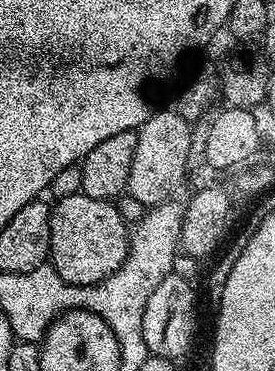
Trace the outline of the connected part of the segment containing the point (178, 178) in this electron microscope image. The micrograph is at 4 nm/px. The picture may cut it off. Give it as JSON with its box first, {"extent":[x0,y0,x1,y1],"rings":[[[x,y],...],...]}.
{"extent":[127,109,194,209],"rings":[[[175,109],[154,110],[149,120],[137,128],[135,161],[131,161],[131,177],[127,193],[135,197],[146,209],[156,207],[170,198],[169,195],[185,179],[189,167],[189,154],[193,151],[194,128]]]}

